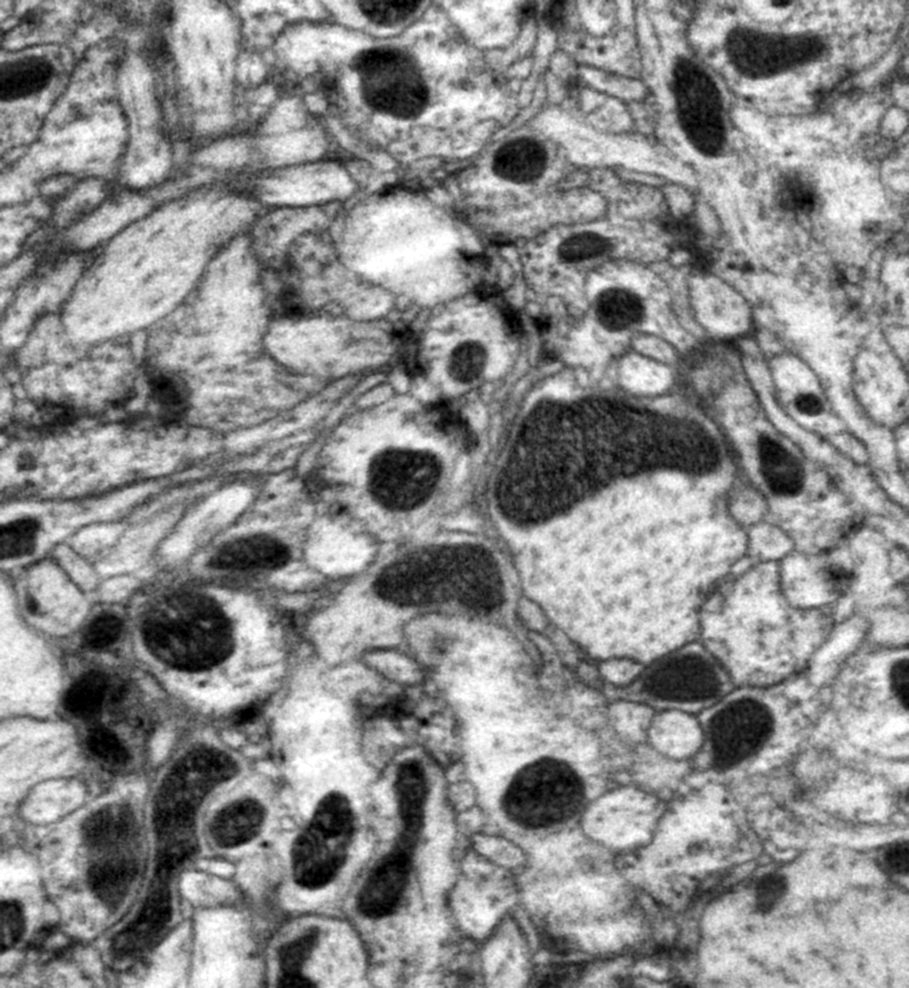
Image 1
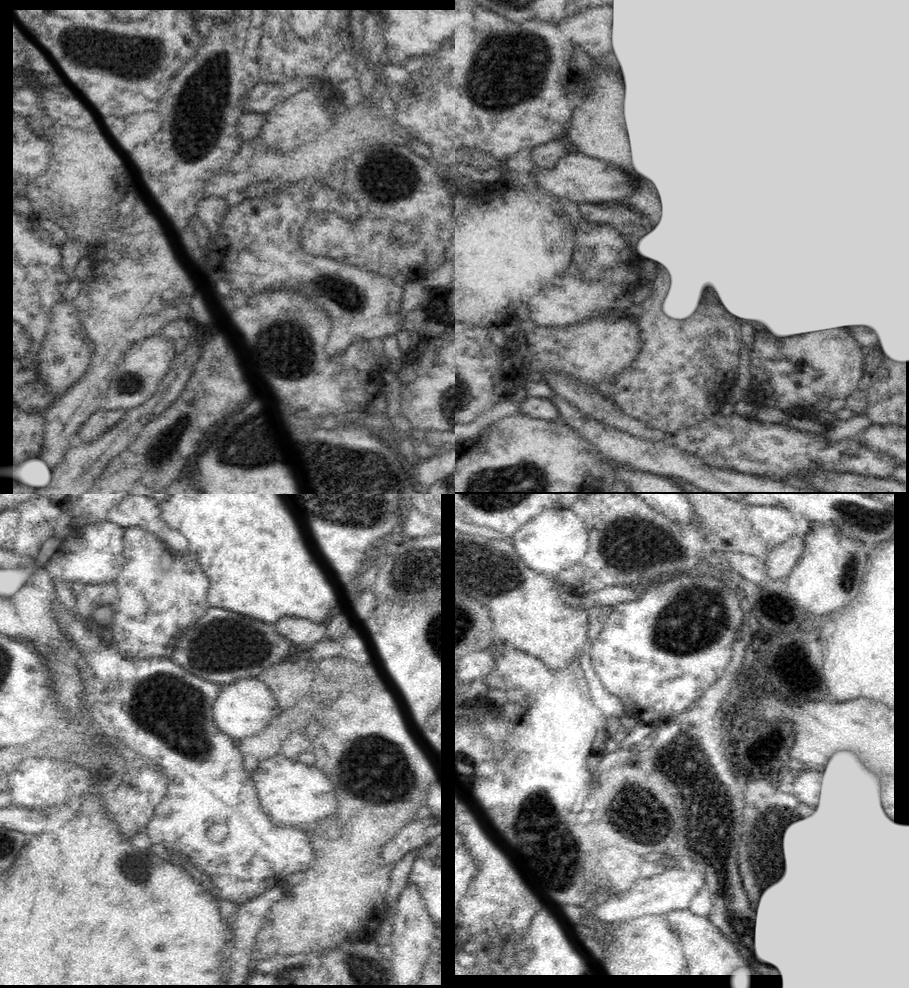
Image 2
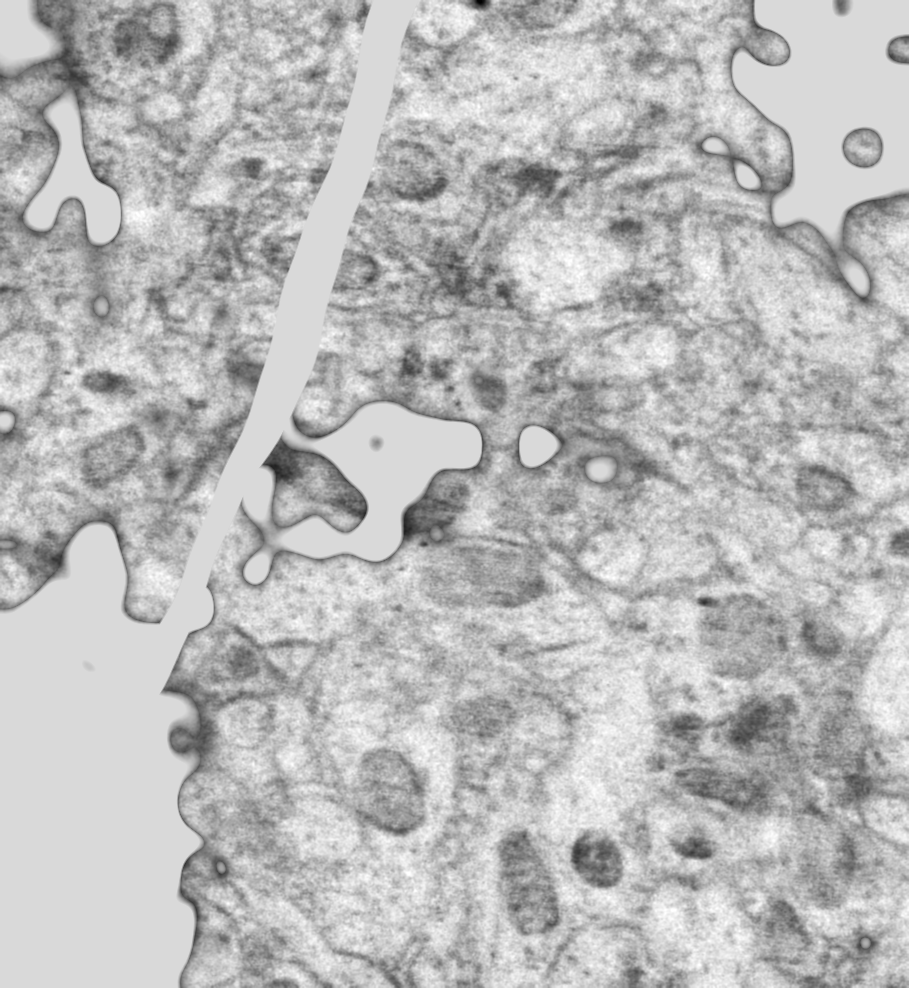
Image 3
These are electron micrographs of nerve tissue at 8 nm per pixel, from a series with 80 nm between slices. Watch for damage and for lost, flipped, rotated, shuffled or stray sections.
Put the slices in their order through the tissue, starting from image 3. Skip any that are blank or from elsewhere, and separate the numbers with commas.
3, 1, 2

